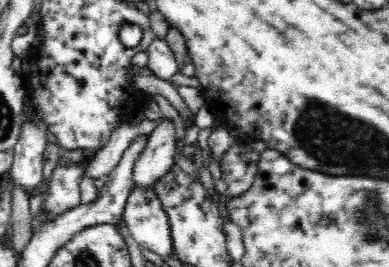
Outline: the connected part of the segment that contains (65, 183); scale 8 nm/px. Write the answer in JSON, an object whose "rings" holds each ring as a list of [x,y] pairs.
{"rings":[[[58,163],[50,177],[48,191],[44,195],[44,211],[54,221],[78,205],[82,205],[80,182],[85,167]]]}

